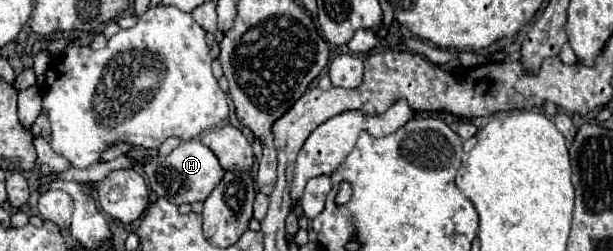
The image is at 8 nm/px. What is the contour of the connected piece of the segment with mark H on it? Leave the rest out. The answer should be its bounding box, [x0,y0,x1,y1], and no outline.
[143,140,223,204]

